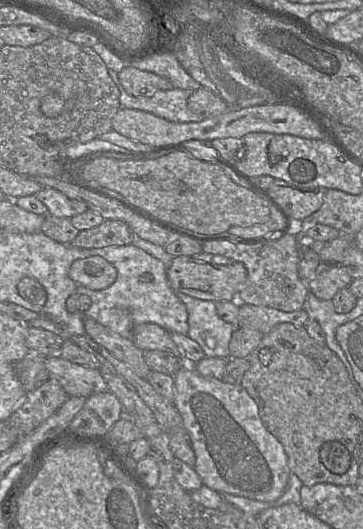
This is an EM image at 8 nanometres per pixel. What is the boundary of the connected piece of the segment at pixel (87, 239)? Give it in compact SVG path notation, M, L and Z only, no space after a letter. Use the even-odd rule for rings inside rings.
M106 219L96 227L79 231L71 244L86 249L123 246L131 244L134 236L137 235L125 222Z

